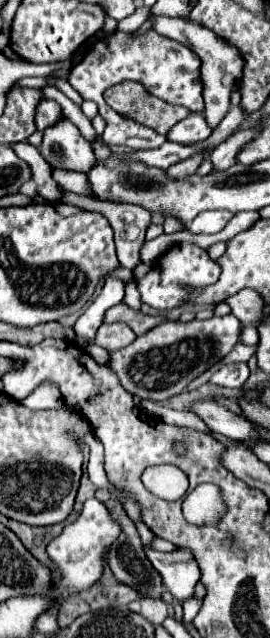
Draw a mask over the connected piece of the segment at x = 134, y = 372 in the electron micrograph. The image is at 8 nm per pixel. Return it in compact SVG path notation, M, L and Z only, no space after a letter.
M224 315L224 317L212 317L206 321L190 321L190 323L182 323L182 321L166 321L162 325L158 325L156 329L150 329L148 333L136 337L134 343L130 343L124 349L118 351L110 351L110 369L118 375L122 387L132 393L136 399L150 399L156 403L164 403L170 397L182 393L184 387L188 387L188 383L192 379L196 379L198 375L202 375L206 369L210 369L214 363L218 363L224 355L228 355L232 351L232 347L240 341L240 323L236 317Z

